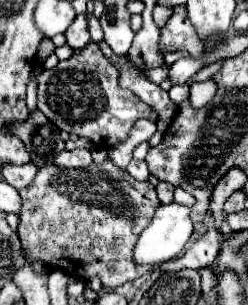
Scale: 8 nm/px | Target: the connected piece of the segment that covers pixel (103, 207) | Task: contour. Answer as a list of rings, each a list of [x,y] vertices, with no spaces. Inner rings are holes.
[[[110,159],[104,163],[88,165],[84,169],[62,169],[56,165],[44,165],[38,169],[30,187],[20,189],[22,209],[18,223],[18,237],[22,249],[34,261],[44,263],[48,269],[60,269],[68,275],[90,281],[98,277],[104,287],[114,289],[128,281],[134,281],[152,271],[180,271],[184,267],[204,269],[208,267],[222,245],[220,233],[210,227],[198,237],[192,247],[180,259],[166,261],[160,265],[136,265],[134,245],[142,229],[152,221],[160,201],[154,185],[148,181],[136,181],[126,169],[116,167]],[[38,175],[46,175],[38,179]]]

